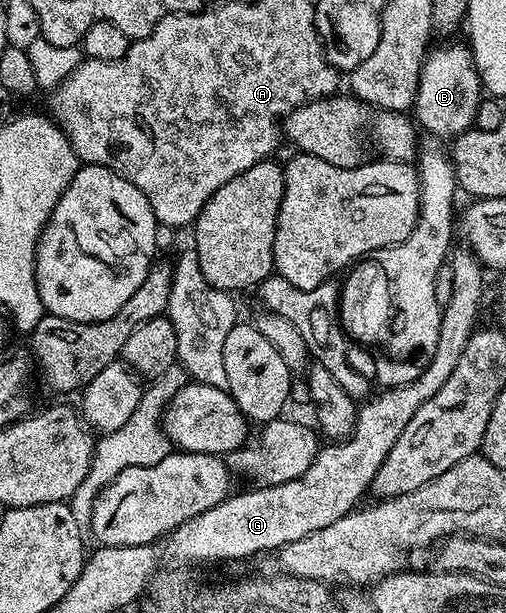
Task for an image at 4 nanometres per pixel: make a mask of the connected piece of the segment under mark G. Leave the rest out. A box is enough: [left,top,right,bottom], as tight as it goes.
[163,244,486,562]

